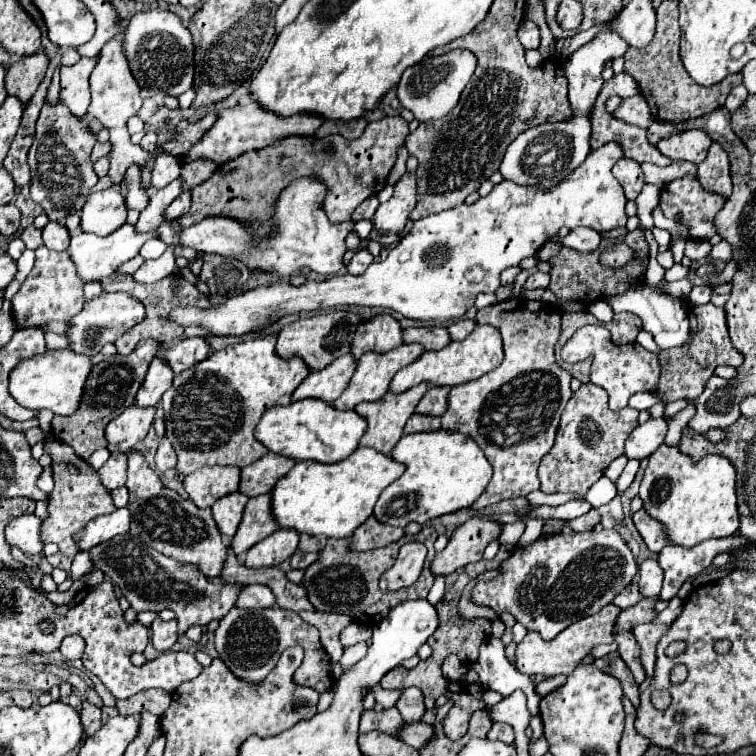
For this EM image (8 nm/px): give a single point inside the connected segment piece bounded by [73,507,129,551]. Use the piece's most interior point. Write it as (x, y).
(101, 529)

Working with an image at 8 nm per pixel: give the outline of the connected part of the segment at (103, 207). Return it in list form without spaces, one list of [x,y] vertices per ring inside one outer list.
[[[113,185],[111,189],[105,189],[105,191],[97,191],[93,193],[83,211],[81,211],[81,229],[85,233],[95,233],[95,235],[111,235],[113,231],[117,231],[127,219],[127,205],[125,205],[125,199],[123,195],[119,193],[119,185]]]

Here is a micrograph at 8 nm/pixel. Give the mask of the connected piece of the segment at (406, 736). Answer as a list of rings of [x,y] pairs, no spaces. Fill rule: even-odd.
[[[413,721],[413,723],[403,723],[399,739],[405,744],[419,749],[421,745],[425,745],[425,741],[429,741],[431,735],[433,735],[433,727],[431,725]]]

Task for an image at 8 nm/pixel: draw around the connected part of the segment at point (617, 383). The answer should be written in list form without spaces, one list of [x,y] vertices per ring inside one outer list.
[[[585,325],[581,327],[563,347],[563,361],[577,363],[593,357],[591,365],[591,383],[603,387],[609,395],[609,409],[619,411],[627,407],[631,395],[639,391],[653,391],[659,381],[659,359],[655,353],[645,351],[641,345],[613,345],[610,332],[603,325]]]

